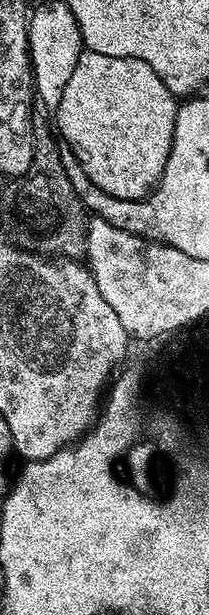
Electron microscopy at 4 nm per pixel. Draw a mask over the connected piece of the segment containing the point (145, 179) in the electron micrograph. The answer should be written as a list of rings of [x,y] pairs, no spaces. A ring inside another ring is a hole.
[[[85,49],[61,91],[60,103],[53,111],[53,121],[58,136],[72,149],[80,167],[97,188],[117,200],[139,200],[148,198],[162,179],[174,141],[178,106],[176,96],[171,95],[166,83],[145,61],[110,57]]]

